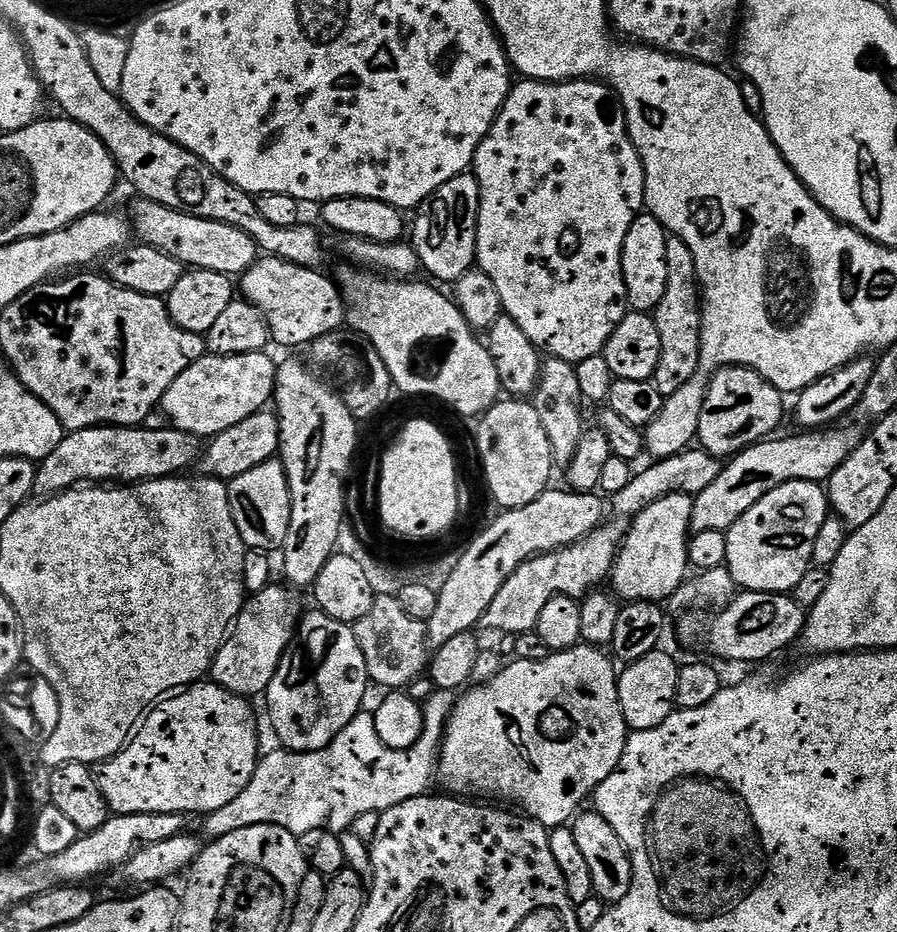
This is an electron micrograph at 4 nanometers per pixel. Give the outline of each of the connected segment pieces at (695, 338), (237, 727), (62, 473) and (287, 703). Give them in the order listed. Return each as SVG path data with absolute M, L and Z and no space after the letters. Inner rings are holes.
M675 234L669 235L668 238L666 262L668 263L666 294L654 313L658 334L662 338L662 358L658 362L654 383L665 398L678 390L688 388L691 380L697 378L700 371L699 334L704 321L702 289L700 279L696 276L694 258L686 242L679 240Z
M215 682L189 684L159 701L143 717L140 733L137 736L135 733L117 756L110 757L95 769L96 781L109 809L117 816L175 812L211 814L234 802L250 782L261 755L256 716L248 704L251 703L245 697L236 696Z
M101 426L98 428L87 428L86 430L67 433L63 442L54 450L54 454L50 454L42 461L36 473L35 491L37 493L44 492L40 494L56 494L73 486L83 485L85 482L119 482L121 485L127 486L129 484L160 480L163 476L187 473L189 471L187 468L195 460L197 463L201 456L201 437L171 426L152 429L148 429L148 426L133 426L131 428Z
M319 610L301 619L300 627L292 645L284 652L282 662L274 674L266 693L268 699L268 716L272 719L272 728L281 740L283 747L289 752L313 752L322 750L362 711L364 695L370 687L370 677L366 658L362 654L362 646L356 637L353 625L343 624L330 618Z

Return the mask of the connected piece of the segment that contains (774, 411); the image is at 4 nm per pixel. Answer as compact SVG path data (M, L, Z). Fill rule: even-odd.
M722 368L707 382L708 393L702 401L698 433L698 444L703 451L717 458L732 458L745 448L759 445L763 436L770 435L779 426L784 416L785 397L753 368Z

